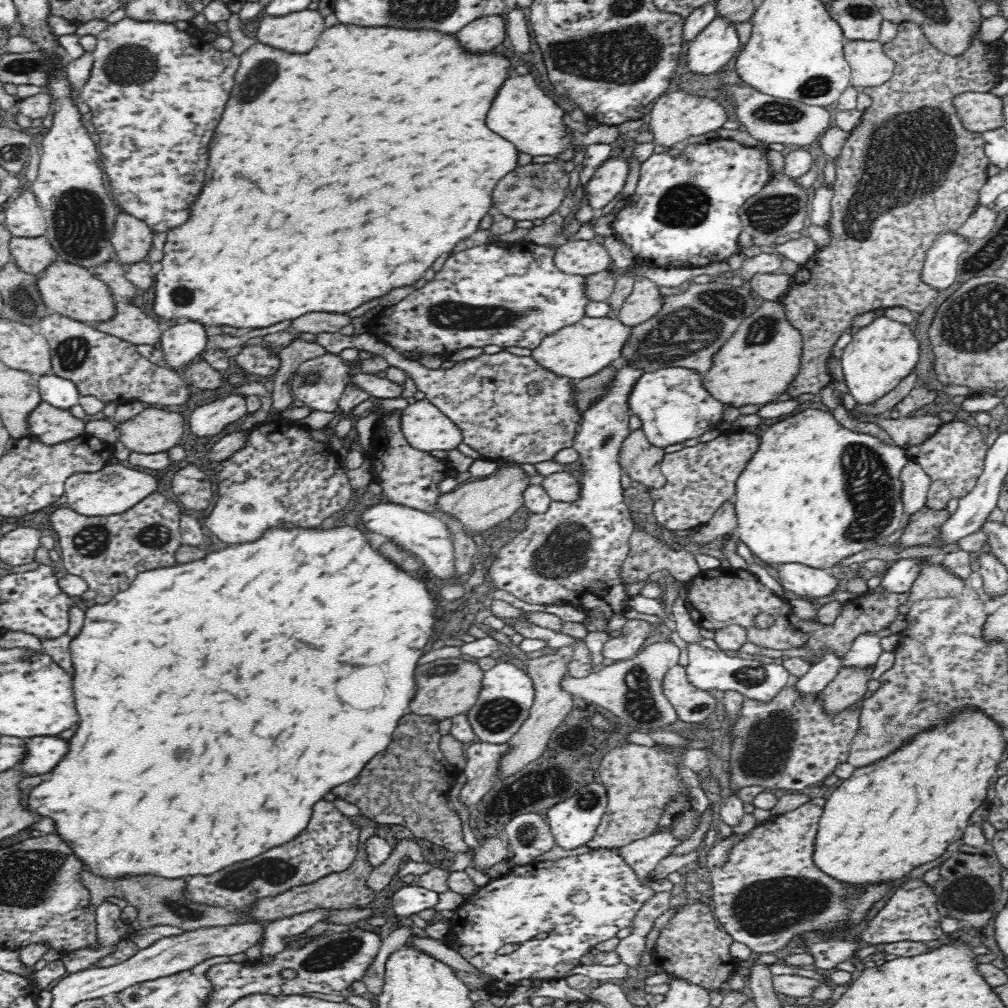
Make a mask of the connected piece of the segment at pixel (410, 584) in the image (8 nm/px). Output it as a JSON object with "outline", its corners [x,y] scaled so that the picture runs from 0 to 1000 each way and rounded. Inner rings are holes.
{"outline":[[[333,522],[329,526],[313,525],[280,525],[268,524],[258,536],[245,540],[236,540],[225,542],[224,546],[212,547],[206,550],[202,556],[194,556],[188,560],[176,559],[167,563],[155,563],[140,567],[131,575],[129,583],[122,584],[117,587],[109,597],[105,599],[91,600],[84,606],[84,614],[79,627],[71,634],[68,639],[70,647],[71,659],[73,661],[73,692],[75,692],[75,702],[77,702],[77,710],[81,714],[81,718],[77,718],[75,728],[67,734],[69,736],[69,744],[67,748],[58,756],[58,762],[52,763],[52,768],[48,774],[44,774],[40,780],[35,780],[28,790],[28,802],[42,811],[52,812],[56,817],[56,827],[69,838],[73,849],[87,860],[89,866],[97,868],[97,870],[107,871],[109,874],[117,871],[133,870],[136,868],[161,869],[161,871],[188,871],[190,869],[200,868],[207,869],[230,859],[240,853],[248,853],[252,849],[258,849],[260,845],[274,841],[288,835],[292,829],[296,829],[310,810],[310,802],[315,794],[319,794],[329,782],[336,778],[345,776],[357,766],[359,762],[375,748],[379,746],[385,738],[387,732],[391,728],[391,722],[395,720],[395,714],[405,706],[405,698],[410,695],[413,679],[411,679],[411,663],[415,653],[421,649],[421,643],[425,646],[425,641],[430,631],[429,619],[431,617],[431,603],[433,599],[427,590],[425,580],[420,575],[413,574],[406,570],[402,565],[395,565],[389,558],[385,558],[383,554],[379,554],[375,548],[367,544],[363,532],[355,524],[347,522]]]}

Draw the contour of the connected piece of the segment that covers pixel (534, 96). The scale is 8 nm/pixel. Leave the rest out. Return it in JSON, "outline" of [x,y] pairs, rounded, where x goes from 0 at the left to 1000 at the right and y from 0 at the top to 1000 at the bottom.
{"outline":[[[525,71],[520,75],[506,75],[500,79],[498,83],[498,89],[494,89],[494,95],[490,97],[488,101],[488,107],[482,115],[482,125],[496,133],[498,137],[506,139],[515,151],[522,151],[526,155],[551,155],[560,151],[563,147],[565,147],[567,143],[567,129],[565,129],[560,122],[558,122],[558,116],[561,114],[561,110],[558,109],[550,100],[545,96],[540,88],[536,88],[530,80],[530,75]]]}

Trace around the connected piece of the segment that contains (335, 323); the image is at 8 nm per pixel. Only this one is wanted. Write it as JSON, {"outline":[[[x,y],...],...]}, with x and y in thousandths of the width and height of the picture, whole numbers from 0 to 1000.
{"outline":[[[306,310],[302,313],[296,313],[289,317],[292,329],[308,329],[308,331],[317,331],[317,329],[335,329],[340,323],[349,319],[343,312],[329,312],[328,310]]]}

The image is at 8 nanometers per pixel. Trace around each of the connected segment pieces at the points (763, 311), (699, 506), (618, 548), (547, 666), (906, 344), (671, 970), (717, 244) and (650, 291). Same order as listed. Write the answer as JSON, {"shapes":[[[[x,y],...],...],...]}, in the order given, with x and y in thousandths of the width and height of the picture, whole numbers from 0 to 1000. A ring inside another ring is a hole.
{"shapes":[[[[774,297],[760,298],[708,351],[704,369],[695,373],[698,384],[712,400],[728,405],[767,400],[793,370],[796,340],[794,328],[783,320]]],[[[722,427],[704,438],[661,449],[653,462],[661,480],[657,484],[642,485],[649,497],[646,517],[660,522],[672,532],[685,530],[699,521],[716,500],[728,497],[729,480],[752,444],[754,438],[750,431]]],[[[624,361],[611,366],[609,377],[603,383],[604,391],[594,397],[577,411],[575,426],[569,437],[569,444],[575,452],[577,472],[575,472],[576,487],[572,497],[556,498],[548,497],[544,506],[538,510],[527,509],[522,516],[522,526],[517,526],[506,538],[502,538],[490,551],[483,567],[492,583],[506,587],[518,597],[524,599],[545,600],[548,597],[561,597],[576,604],[584,611],[607,613],[609,609],[619,609],[624,603],[626,593],[621,581],[623,578],[615,572],[615,563],[621,556],[624,547],[625,532],[633,525],[634,514],[628,510],[619,499],[617,488],[616,461],[614,448],[619,437],[626,431],[624,416],[626,412],[623,394],[631,378],[639,371]]],[[[559,641],[546,650],[524,653],[521,656],[524,671],[530,678],[531,691],[524,712],[515,720],[514,726],[511,726],[510,730],[506,731],[505,743],[503,747],[496,751],[494,756],[495,772],[504,772],[511,766],[517,765],[520,760],[524,760],[528,754],[536,752],[542,744],[546,728],[550,726],[551,722],[554,722],[554,718],[567,704],[570,691],[557,682],[558,675],[562,671],[565,671],[563,659],[567,651],[569,651],[569,644],[566,641]]],[[[873,313],[862,322],[847,326],[845,337],[836,347],[834,361],[842,391],[851,402],[873,398],[908,367],[913,344],[906,324]]],[[[688,897],[688,901],[677,901],[671,905],[655,924],[655,929],[647,942],[648,959],[654,964],[661,964],[666,970],[679,971],[694,977],[702,985],[712,982],[719,988],[722,984],[728,983],[721,975],[722,971],[731,964],[730,961],[733,958],[733,954],[728,954],[728,950],[724,947],[724,938],[728,933],[720,925],[712,922],[709,912],[707,901],[698,897]]],[[[716,137],[706,138],[703,142],[683,143],[674,156],[666,155],[662,149],[652,149],[636,163],[634,169],[635,177],[632,182],[633,185],[631,190],[629,190],[628,194],[620,197],[622,202],[611,213],[611,218],[607,222],[608,232],[611,233],[611,236],[615,236],[619,242],[624,244],[624,250],[629,252],[633,260],[637,261],[639,264],[643,263],[644,265],[661,265],[662,267],[690,266],[691,264],[700,264],[707,260],[716,260],[723,254],[726,254],[726,252],[732,252],[736,247],[732,243],[732,234],[734,234],[734,231],[737,229],[737,224],[734,219],[734,213],[731,210],[742,196],[752,192],[752,190],[754,190],[754,188],[764,181],[766,170],[763,168],[764,161],[760,156],[763,149],[764,148],[760,147],[750,148],[750,146],[740,146],[726,138]]],[[[631,276],[627,290],[611,312],[616,320],[628,324],[651,313],[657,306],[659,294],[655,292],[653,285],[653,282],[643,276]]]]}

